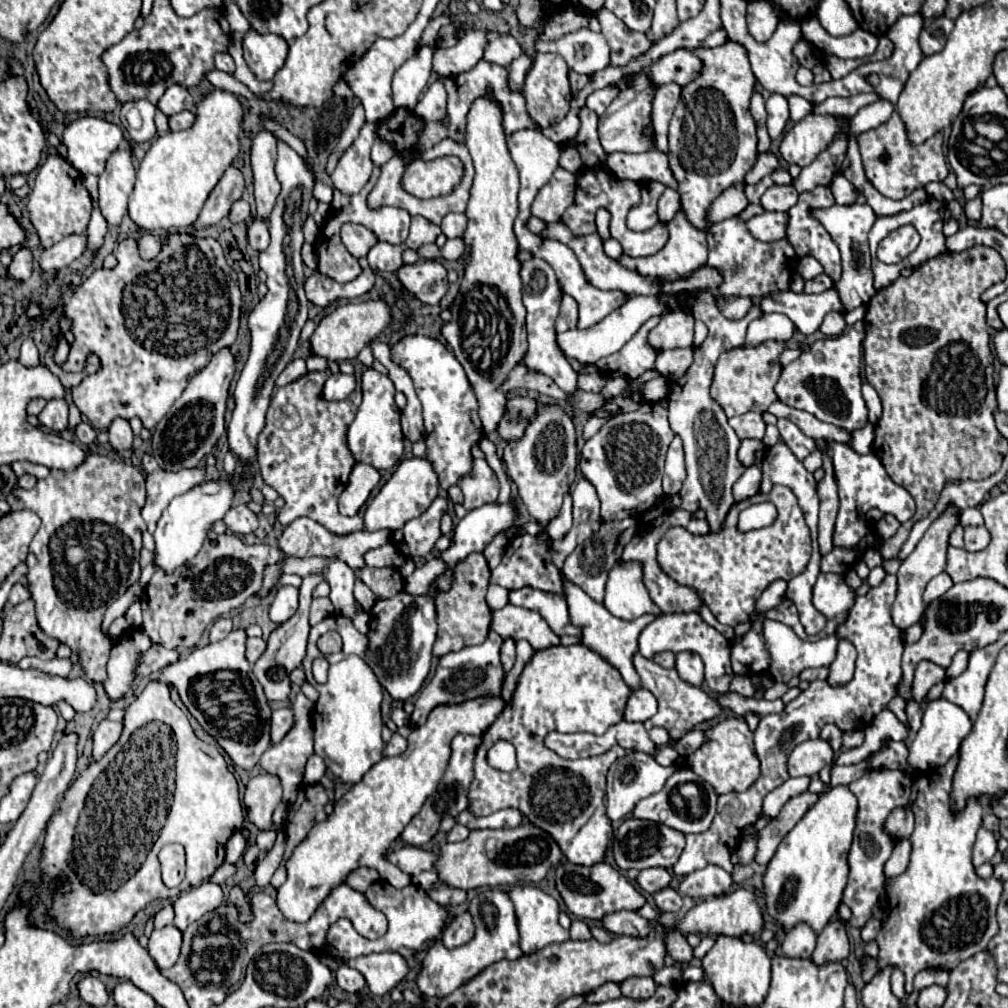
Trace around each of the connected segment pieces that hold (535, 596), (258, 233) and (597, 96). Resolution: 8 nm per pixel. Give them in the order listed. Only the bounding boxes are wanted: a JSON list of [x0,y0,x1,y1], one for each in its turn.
[[509,587,581,637],[247,219,269,251],[585,87,619,115]]

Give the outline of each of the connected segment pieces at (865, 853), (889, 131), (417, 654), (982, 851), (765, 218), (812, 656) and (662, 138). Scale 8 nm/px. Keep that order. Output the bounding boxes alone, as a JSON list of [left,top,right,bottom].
[[843,769,911,927],[857,113,949,199],[365,593,437,701],[973,827,997,867],[745,213,787,241],[763,619,837,683],[653,83,681,154]]

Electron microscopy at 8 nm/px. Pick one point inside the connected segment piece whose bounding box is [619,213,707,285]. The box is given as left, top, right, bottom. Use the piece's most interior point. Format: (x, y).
(686, 251)

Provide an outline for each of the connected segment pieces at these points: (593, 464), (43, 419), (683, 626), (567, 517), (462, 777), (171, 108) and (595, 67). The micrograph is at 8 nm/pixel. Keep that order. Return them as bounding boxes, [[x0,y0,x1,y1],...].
[[579,403,673,521],[37,399,67,433],[639,613,733,695],[547,491,571,539],[399,735,481,845],[157,85,195,115],[535,29,609,75]]

